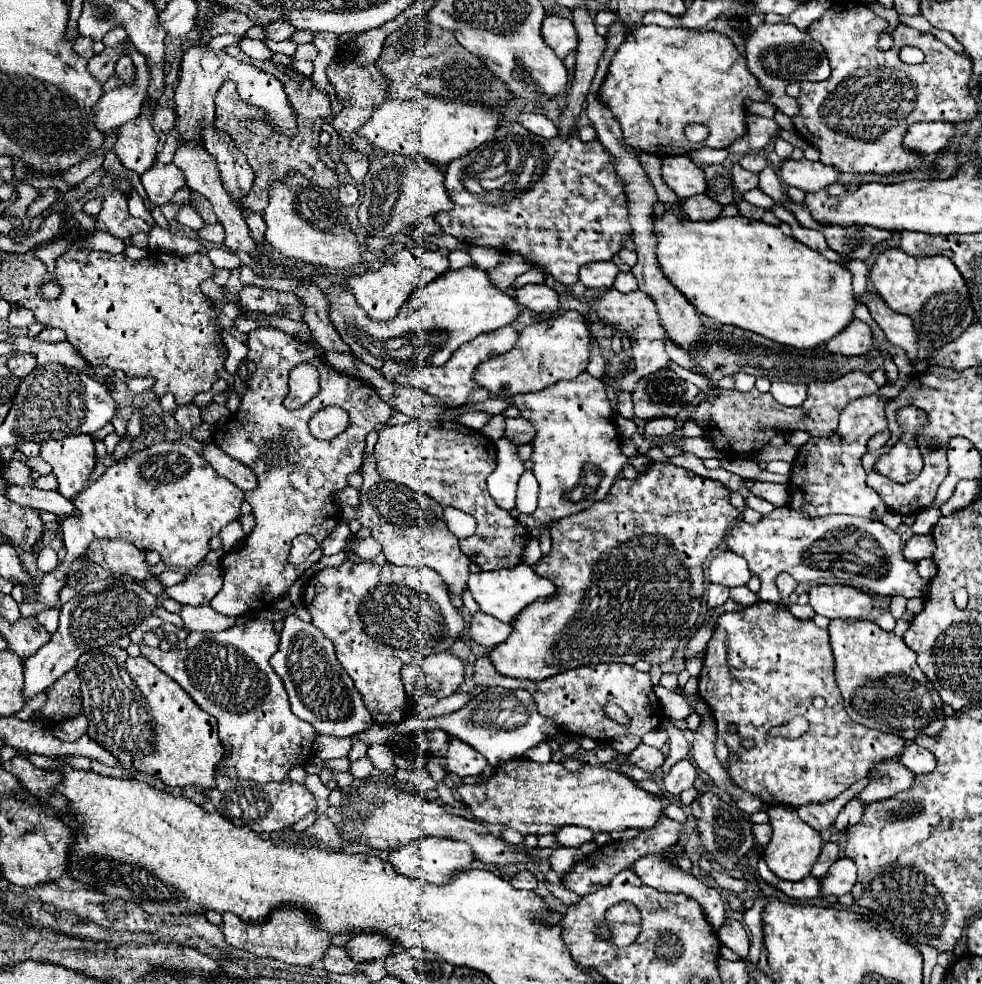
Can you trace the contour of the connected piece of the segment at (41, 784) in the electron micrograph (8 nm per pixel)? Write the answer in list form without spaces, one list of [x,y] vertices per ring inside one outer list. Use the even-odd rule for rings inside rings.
[[[14,757],[12,761],[2,763],[2,767],[12,773],[28,791],[46,797],[46,793],[62,779],[56,773],[44,773],[44,769],[34,767],[26,757]]]

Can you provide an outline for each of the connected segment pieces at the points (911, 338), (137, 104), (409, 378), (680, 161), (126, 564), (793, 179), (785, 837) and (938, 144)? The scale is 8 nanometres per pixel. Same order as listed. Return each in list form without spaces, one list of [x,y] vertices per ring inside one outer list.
[[[864,293],[860,297],[856,297],[856,303],[866,305],[872,319],[880,325],[880,329],[884,331],[886,339],[898,347],[902,347],[910,361],[916,359],[916,351],[918,351],[918,337],[914,331],[912,321],[906,315],[900,315],[892,309],[888,309],[888,305],[880,299],[880,295],[876,293]]]
[[[130,41],[122,45],[122,53],[128,55],[136,65],[136,81],[132,85],[116,87],[108,93],[104,93],[98,103],[94,105],[96,113],[96,129],[100,129],[102,135],[118,133],[118,129],[136,119],[142,109],[142,101],[148,97],[148,67],[146,57],[140,55]]]
[[[504,325],[504,329],[494,329],[492,333],[482,333],[480,337],[464,343],[450,359],[446,365],[442,367],[418,367],[418,369],[410,369],[410,371],[404,371],[400,375],[396,375],[396,383],[400,385],[412,385],[412,387],[418,387],[438,399],[442,399],[446,405],[450,407],[460,407],[460,405],[468,405],[468,403],[480,403],[480,401],[486,401],[490,399],[488,391],[478,387],[474,381],[472,381],[472,373],[476,371],[476,367],[482,363],[482,361],[488,361],[492,357],[498,357],[506,351],[510,351],[514,347],[518,339],[518,331],[514,325]]]
[[[686,155],[664,157],[662,159],[662,179],[678,195],[680,201],[686,201],[694,195],[702,195],[706,191],[702,169],[696,167]]]
[[[96,539],[86,549],[86,559],[104,567],[114,575],[132,575],[134,579],[142,581],[154,577],[148,571],[148,563],[144,561],[144,553],[128,541],[116,539]]]
[[[786,159],[780,167],[780,177],[786,185],[798,187],[808,193],[836,183],[840,173],[832,165],[824,165],[820,161]]]
[[[784,805],[768,807],[768,817],[770,817],[770,825],[774,829],[774,835],[764,849],[764,861],[766,861],[768,869],[772,869],[772,873],[776,873],[776,877],[780,877],[780,879],[802,881],[804,877],[810,875],[810,869],[820,855],[820,849],[822,849],[820,833],[814,831],[804,821],[800,821],[800,817],[796,817],[794,809],[788,809]]]
[[[914,123],[902,139],[904,149],[920,155],[936,155],[946,149],[954,137],[952,123]]]

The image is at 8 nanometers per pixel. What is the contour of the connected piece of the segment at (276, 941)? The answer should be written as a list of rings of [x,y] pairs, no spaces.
[[[276,909],[264,925],[250,925],[240,921],[234,913],[224,913],[222,933],[226,941],[236,949],[246,949],[258,957],[278,959],[288,965],[312,965],[314,961],[320,961],[326,949],[330,947],[332,935],[326,931],[320,931],[308,913],[300,913],[300,909]]]

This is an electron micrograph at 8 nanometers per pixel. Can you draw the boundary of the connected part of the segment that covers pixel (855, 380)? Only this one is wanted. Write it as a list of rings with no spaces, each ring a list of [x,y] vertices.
[[[852,371],[834,381],[814,381],[808,385],[808,399],[804,401],[804,407],[794,407],[794,409],[784,407],[778,401],[772,401],[770,393],[760,393],[756,389],[746,393],[726,391],[726,389],[718,389],[718,391],[720,395],[712,403],[702,401],[694,409],[692,419],[704,425],[704,437],[708,437],[718,449],[722,449],[726,457],[752,457],[756,451],[768,445],[768,441],[774,435],[784,435],[786,431],[792,431],[792,429],[802,429],[808,435],[816,435],[816,437],[832,435],[836,431],[838,417],[844,405],[856,397],[876,393],[878,385],[872,381],[868,373],[862,373],[862,371]]]

